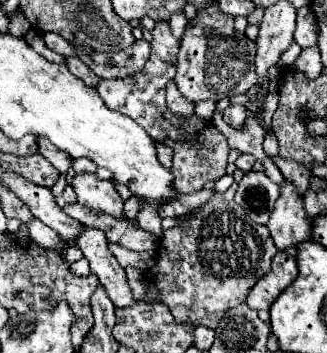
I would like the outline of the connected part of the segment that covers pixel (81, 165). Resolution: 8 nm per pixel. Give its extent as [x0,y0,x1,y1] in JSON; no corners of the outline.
[72,157,96,173]

